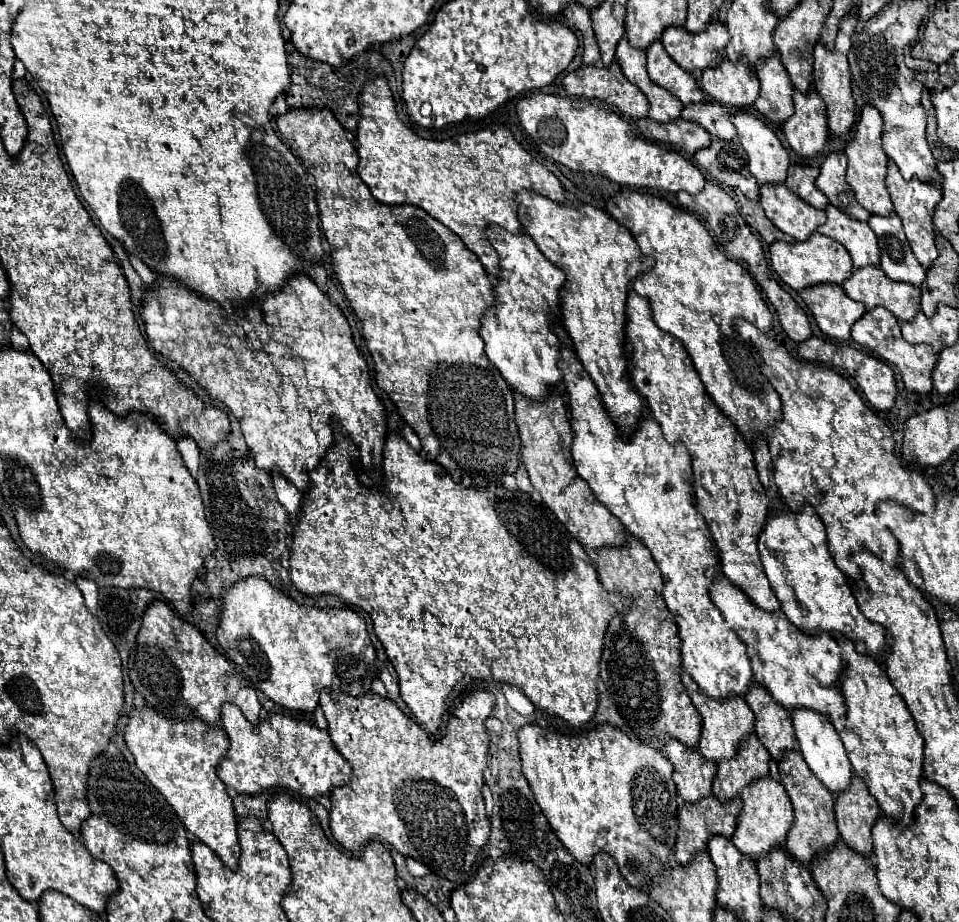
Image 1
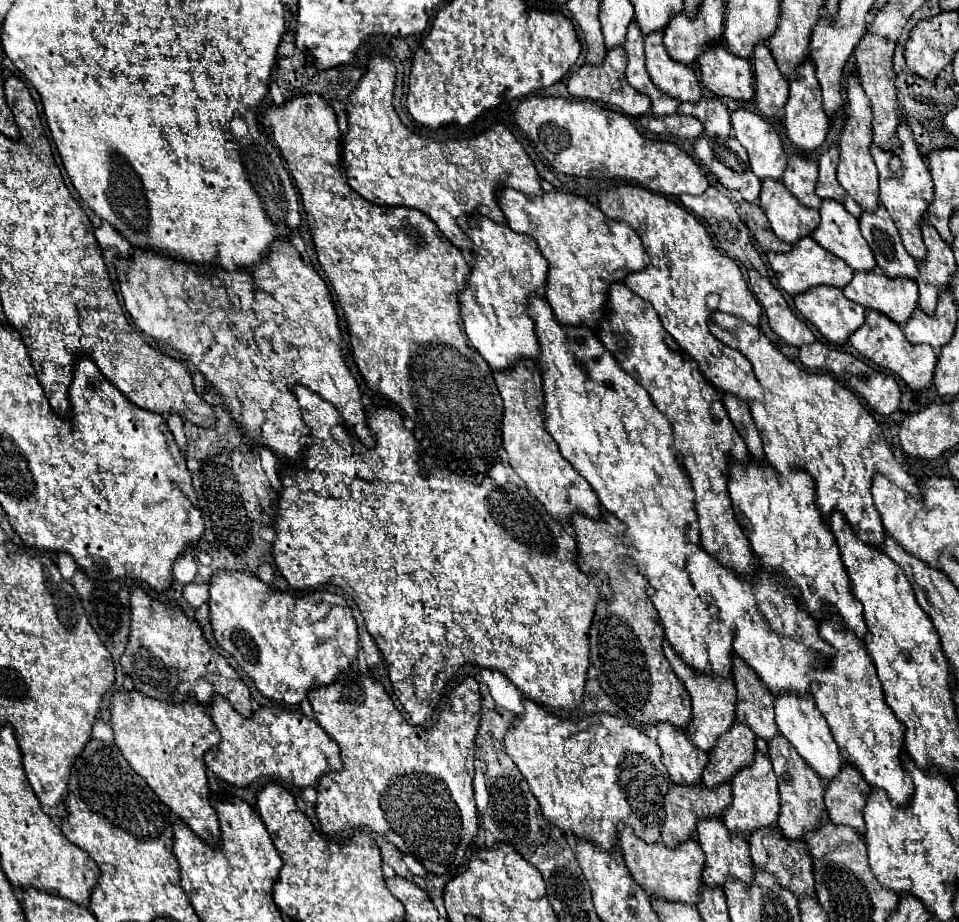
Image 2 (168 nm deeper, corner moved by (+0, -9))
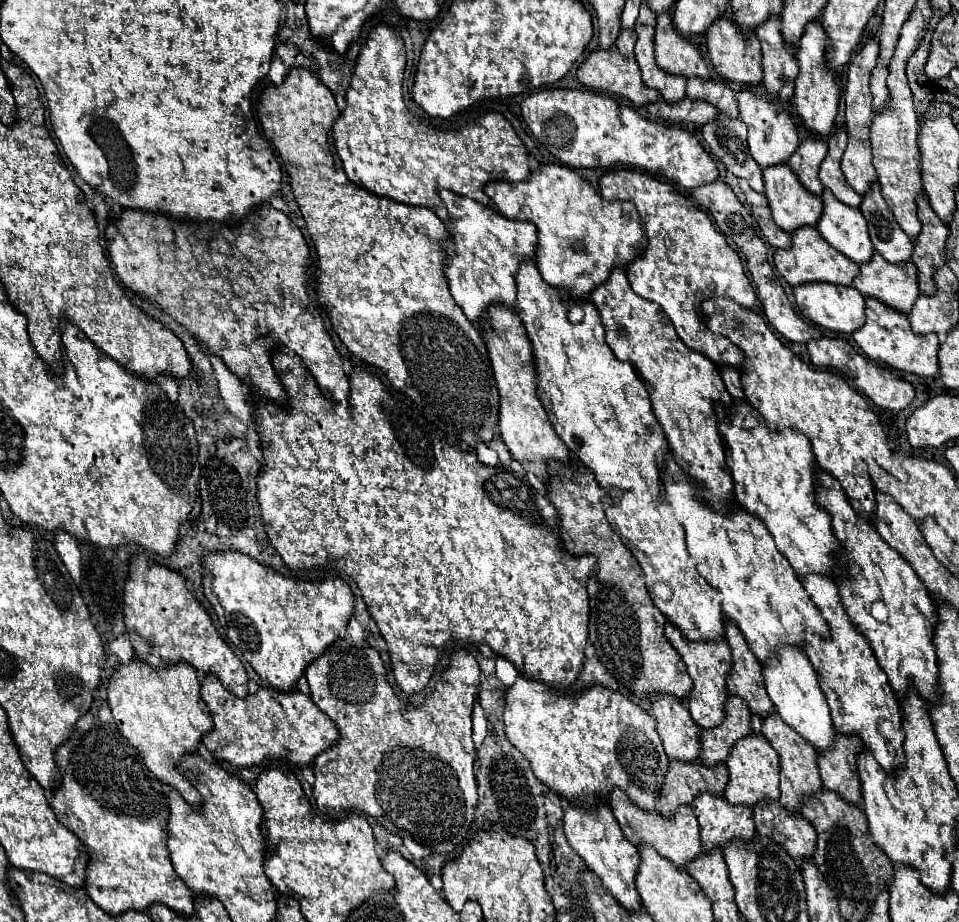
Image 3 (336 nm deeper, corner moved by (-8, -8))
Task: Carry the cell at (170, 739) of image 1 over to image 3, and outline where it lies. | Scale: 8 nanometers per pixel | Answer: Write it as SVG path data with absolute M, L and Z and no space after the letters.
M134 656L130 664L116 666L108 680L106 694L122 736L138 750L152 774L160 782L174 786L188 804L200 806L200 794L194 790L194 786L188 784L188 780L182 780L180 772L176 770L176 762L180 762L186 752L194 752L202 736L208 734L214 726L210 712L200 698L196 670L186 662L178 662L164 670L152 668Z

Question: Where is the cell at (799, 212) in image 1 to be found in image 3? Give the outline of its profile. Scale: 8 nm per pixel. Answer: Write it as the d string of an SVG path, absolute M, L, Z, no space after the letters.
M788 164L768 166L762 172L764 172L764 194L768 198L774 222L786 232L794 232L800 226L816 226L822 214L822 200L802 186L798 176L792 174L790 166Z

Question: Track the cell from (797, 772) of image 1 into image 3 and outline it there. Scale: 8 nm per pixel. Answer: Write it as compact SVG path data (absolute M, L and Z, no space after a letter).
M770 712L762 720L762 734L768 738L772 748L778 750L780 756L780 804L788 810L796 810L802 802L802 796L814 794L816 790L822 788L822 780L816 766L818 752L798 732L794 732L786 722L782 722L778 712Z

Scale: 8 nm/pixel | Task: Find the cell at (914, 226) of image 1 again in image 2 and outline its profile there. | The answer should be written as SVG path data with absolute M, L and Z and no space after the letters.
M902 123L898 127L898 139L902 141L902 147L896 149L896 155L902 159L904 163L904 169L900 173L890 173L888 169L888 161L890 161L890 153L882 151L880 147L872 145L870 151L872 151L872 157L874 157L874 163L878 167L878 173L880 173L880 201L882 205L888 209L890 217L894 219L898 231L900 231L900 237L902 237L902 243L906 247L906 251L916 259L916 261L922 261L926 259L926 245L922 243L922 229L920 229L920 223L924 221L924 215L930 207L930 203L934 201L934 183L932 183L932 177L930 177L930 171L928 167L924 165L924 159L922 155L918 153L918 147L914 143L914 137L912 137L912 131L906 123Z

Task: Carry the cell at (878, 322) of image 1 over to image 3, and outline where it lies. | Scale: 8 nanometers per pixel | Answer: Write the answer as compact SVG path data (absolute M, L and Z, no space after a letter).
M866 298L866 324L856 330L854 334L856 344L862 348L862 352L872 358L872 360L880 360L890 364L896 370L902 372L912 372L918 376L936 376L938 374L938 336L936 334L914 334L908 322L908 316L900 310L894 310L890 306L886 306L884 302L876 300L876 298Z

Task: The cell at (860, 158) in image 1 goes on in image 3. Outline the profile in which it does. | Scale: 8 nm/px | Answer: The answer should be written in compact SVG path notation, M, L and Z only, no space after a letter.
M868 38L864 42L864 48L856 54L856 58L852 58L850 66L848 66L848 82L846 82L846 128L848 128L848 146L846 152L842 156L842 172L846 176L846 182L858 192L858 194L866 194L866 190L870 190L870 182L876 180L876 170L872 166L872 152L870 152L870 122L872 122L872 94L868 88L868 80L870 80L870 72L876 66L876 58L878 58L878 40L876 38Z

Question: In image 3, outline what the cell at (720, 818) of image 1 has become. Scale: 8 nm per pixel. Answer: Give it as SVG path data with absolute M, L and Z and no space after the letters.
M670 760L664 784L660 788L658 810L664 816L670 816L676 810L676 806L692 804L692 800L700 792L712 792L722 796L726 782L728 782L728 768L724 762L706 768L700 762Z

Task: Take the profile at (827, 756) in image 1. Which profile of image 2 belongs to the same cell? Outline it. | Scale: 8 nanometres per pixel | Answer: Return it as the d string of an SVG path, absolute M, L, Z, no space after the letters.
M778 695L774 699L774 711L776 711L776 723L780 733L794 745L798 755L808 763L808 767L814 769L814 773L822 781L832 781L840 769L842 769L842 757L838 751L838 745L828 729L826 719L818 711L812 695L808 697L792 697L792 695Z

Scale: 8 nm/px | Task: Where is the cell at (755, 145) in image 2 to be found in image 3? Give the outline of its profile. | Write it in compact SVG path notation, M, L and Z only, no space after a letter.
M750 90L738 92L738 106L740 106L740 118L748 126L748 148L750 148L750 154L754 156L754 160L762 168L784 164L790 158L790 154L794 154L794 150L798 148L798 142L800 142L798 130L796 130L796 124L794 124L790 112L784 106L780 106L778 102L764 98L764 96L756 96Z

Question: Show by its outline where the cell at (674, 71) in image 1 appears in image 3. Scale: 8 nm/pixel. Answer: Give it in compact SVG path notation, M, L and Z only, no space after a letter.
M668 12L658 14L656 36L654 36L656 64L668 74L698 76L702 80L710 78L710 70L700 54L700 50L682 34L674 30L672 16Z

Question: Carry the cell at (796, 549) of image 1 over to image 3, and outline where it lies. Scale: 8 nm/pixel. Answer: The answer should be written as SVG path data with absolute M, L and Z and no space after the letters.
M732 400L728 410L722 402L714 402L714 412L734 480L736 502L764 522L776 548L788 558L796 574L820 572L830 576L840 546L832 534L830 514L814 502L814 454L808 438L794 428L772 430L746 400Z

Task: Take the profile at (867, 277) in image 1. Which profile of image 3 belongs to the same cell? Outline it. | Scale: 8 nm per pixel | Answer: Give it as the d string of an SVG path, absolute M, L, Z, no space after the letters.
M874 252L870 262L860 264L860 276L854 278L852 286L862 296L874 296L906 314L920 296L916 266L912 262L890 264L878 252Z

